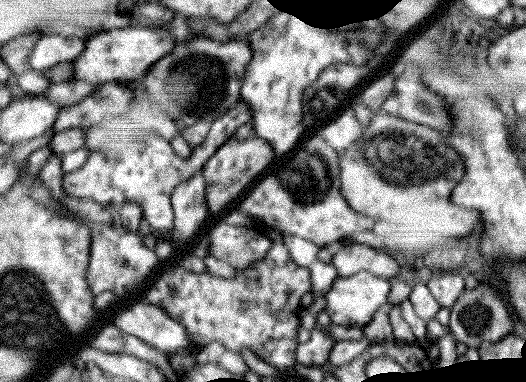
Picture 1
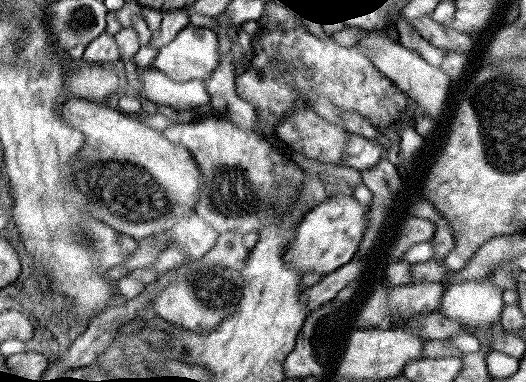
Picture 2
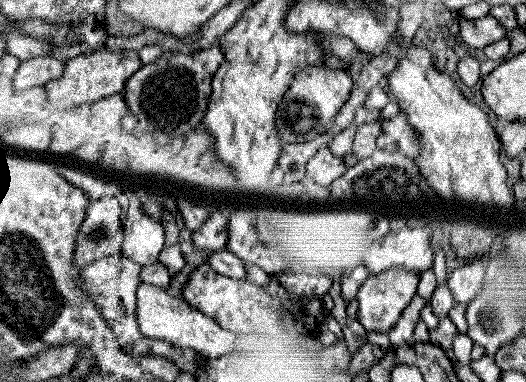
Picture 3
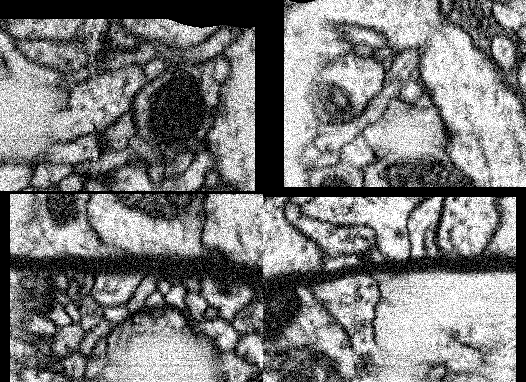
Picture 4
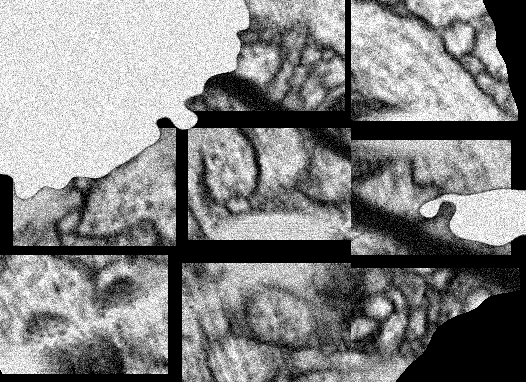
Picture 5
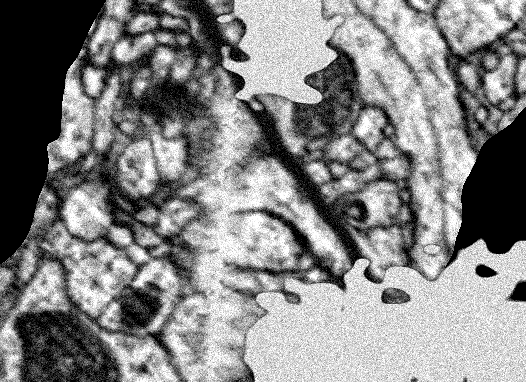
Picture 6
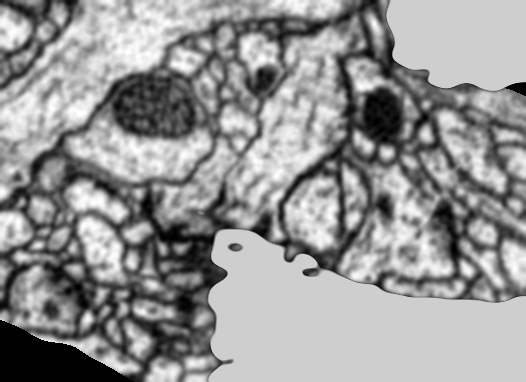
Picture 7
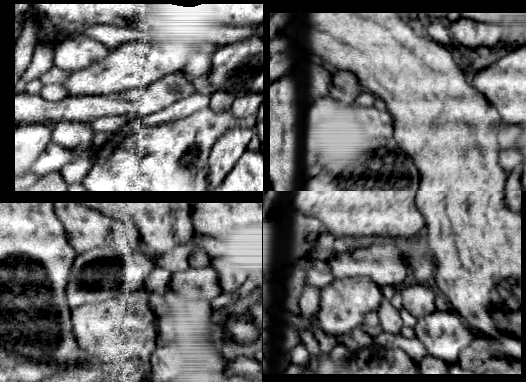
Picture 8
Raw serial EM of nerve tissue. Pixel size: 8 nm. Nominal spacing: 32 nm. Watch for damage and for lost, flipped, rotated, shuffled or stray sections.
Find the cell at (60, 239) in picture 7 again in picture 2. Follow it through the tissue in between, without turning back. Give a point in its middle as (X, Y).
(127, 40)

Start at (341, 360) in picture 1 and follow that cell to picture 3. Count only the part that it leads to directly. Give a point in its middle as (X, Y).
(363, 359)

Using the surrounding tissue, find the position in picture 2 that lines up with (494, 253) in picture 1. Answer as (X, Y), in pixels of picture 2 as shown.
(45, 75)

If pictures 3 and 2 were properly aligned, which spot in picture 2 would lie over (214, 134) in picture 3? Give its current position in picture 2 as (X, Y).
(302, 297)

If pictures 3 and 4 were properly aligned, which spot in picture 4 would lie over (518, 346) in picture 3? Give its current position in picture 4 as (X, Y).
(255, 309)

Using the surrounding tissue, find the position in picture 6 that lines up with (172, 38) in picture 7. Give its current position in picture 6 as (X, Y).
(391, 117)

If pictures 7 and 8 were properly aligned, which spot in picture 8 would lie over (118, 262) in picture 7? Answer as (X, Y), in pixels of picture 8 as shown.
(320, 309)

